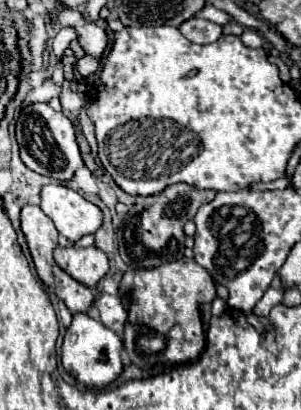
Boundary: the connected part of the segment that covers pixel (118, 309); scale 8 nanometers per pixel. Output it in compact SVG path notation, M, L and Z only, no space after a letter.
M101 292L95 302L93 302L93 308L99 312L99 320L109 328L113 330L115 334L123 334L123 326L125 326L125 308L121 306L121 300L117 296L111 296L111 294L105 294Z

